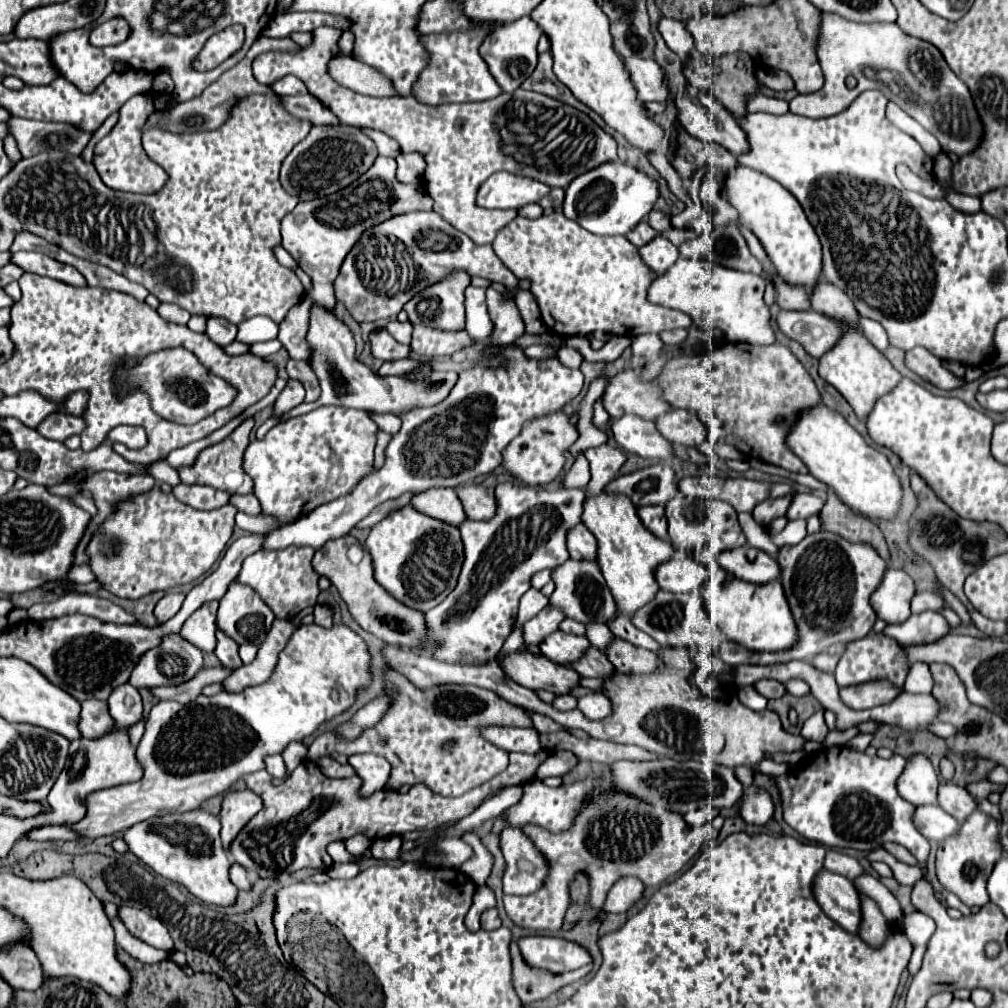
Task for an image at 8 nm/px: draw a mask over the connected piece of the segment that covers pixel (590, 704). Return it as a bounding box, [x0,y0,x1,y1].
[580,694,612,720]

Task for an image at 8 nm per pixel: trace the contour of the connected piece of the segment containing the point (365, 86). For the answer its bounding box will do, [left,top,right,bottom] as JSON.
[328,30,390,96]

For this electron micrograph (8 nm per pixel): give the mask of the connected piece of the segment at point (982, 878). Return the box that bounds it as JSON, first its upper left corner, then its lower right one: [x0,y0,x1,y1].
[936,812,1002,906]

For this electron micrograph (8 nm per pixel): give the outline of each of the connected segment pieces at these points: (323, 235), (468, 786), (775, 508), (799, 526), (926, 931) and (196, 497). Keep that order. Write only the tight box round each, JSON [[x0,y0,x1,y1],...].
[[282,156,432,308],[306,670,532,796],[752,494,792,526],[770,520,806,548],[902,912,936,974],[172,484,230,510]]

